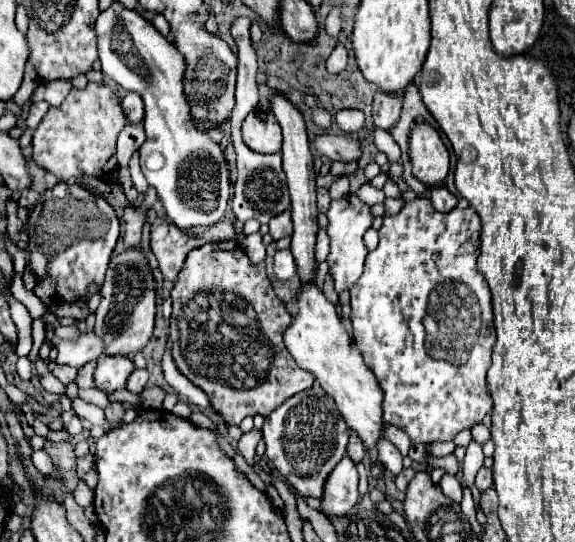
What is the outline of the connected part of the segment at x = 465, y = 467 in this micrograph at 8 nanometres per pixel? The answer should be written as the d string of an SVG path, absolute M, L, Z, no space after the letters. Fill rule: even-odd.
M470 443L464 459L462 461L462 471L464 471L464 479L466 479L466 485L472 489L472 495L476 497L476 501L480 499L480 491L474 487L474 477L478 473L478 469L483 466L484 455L482 455L482 447L478 443Z

